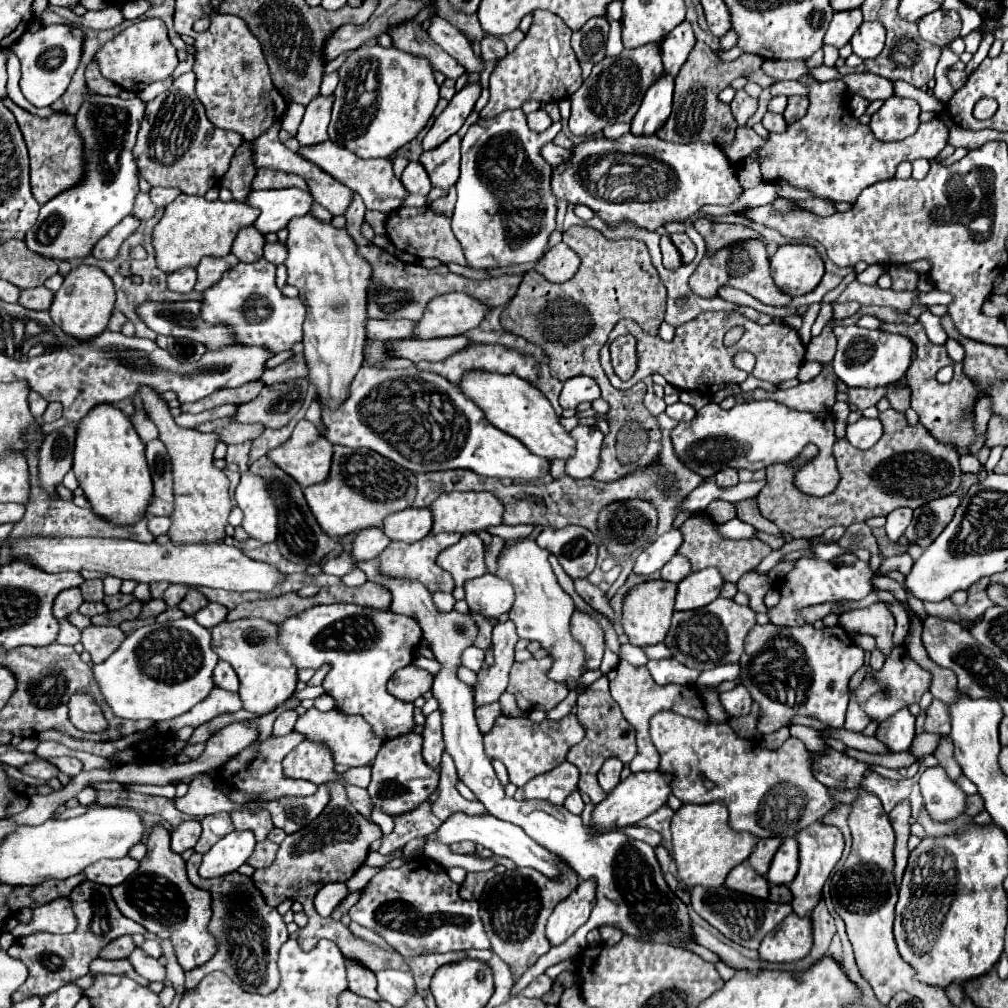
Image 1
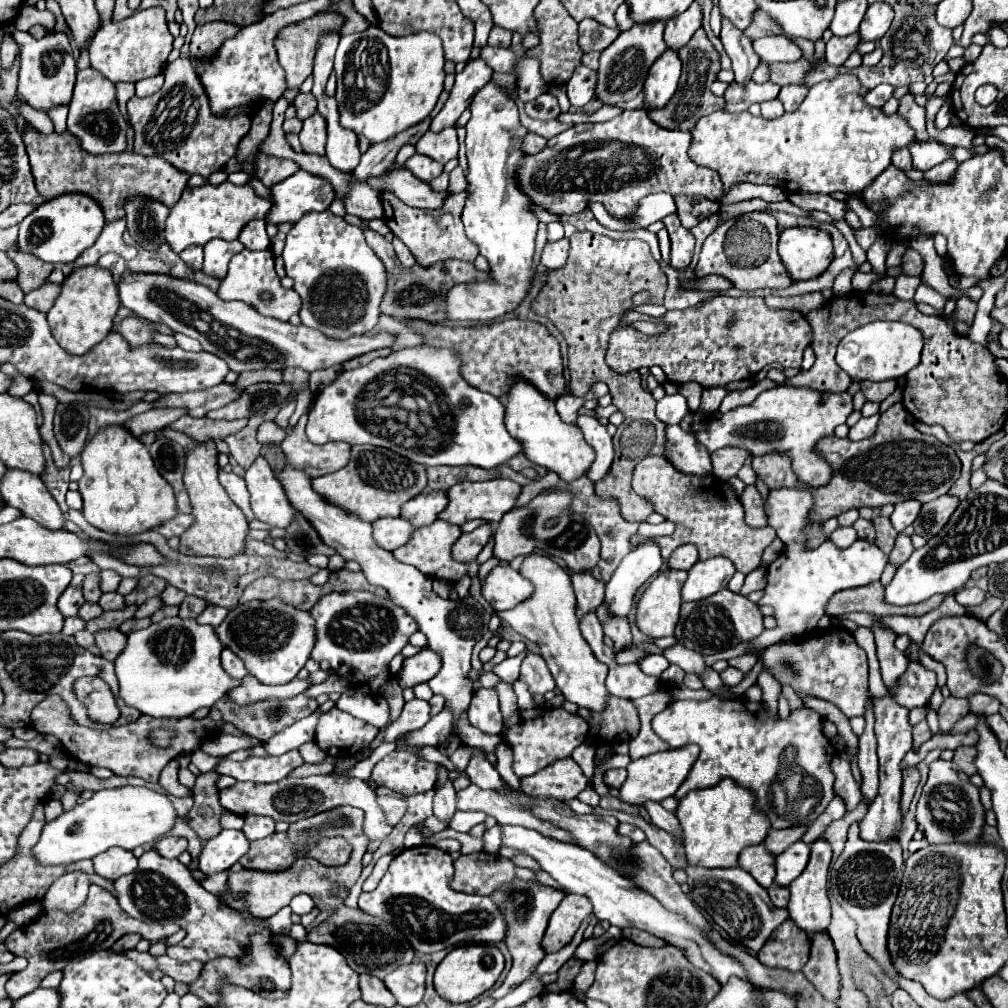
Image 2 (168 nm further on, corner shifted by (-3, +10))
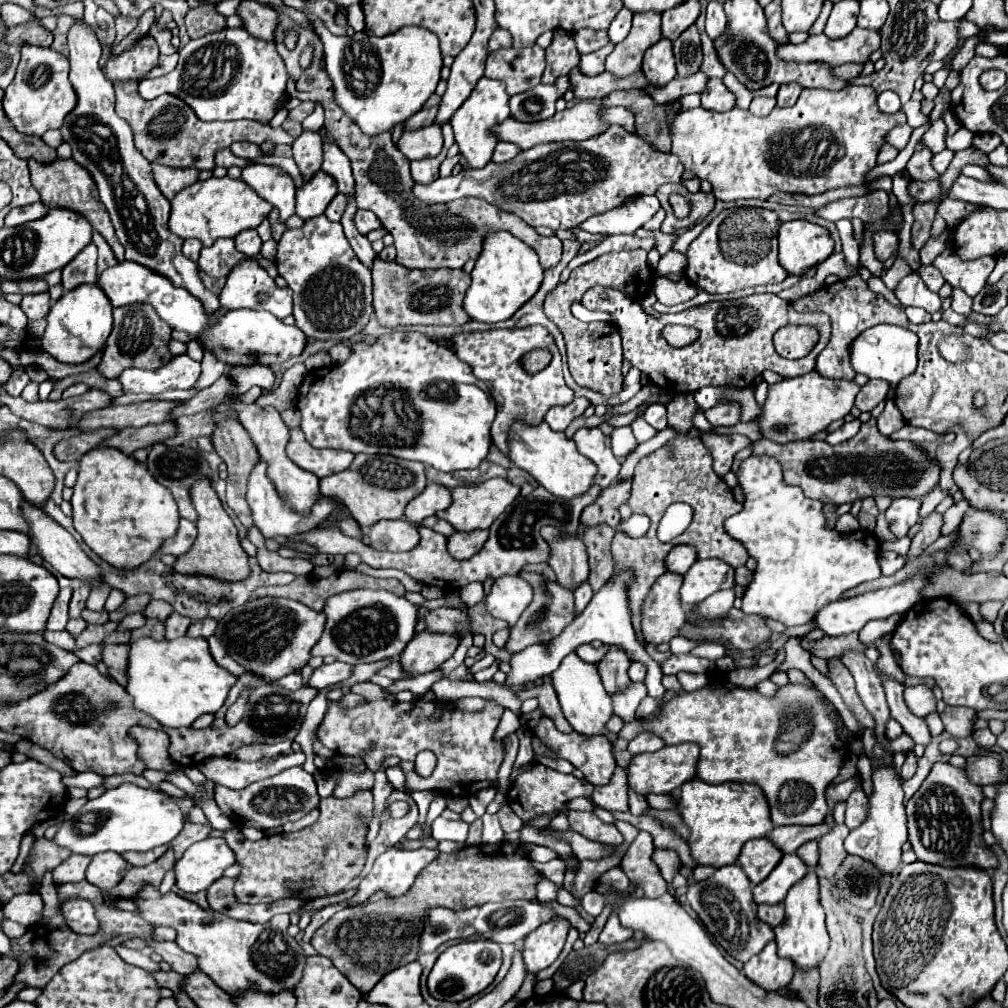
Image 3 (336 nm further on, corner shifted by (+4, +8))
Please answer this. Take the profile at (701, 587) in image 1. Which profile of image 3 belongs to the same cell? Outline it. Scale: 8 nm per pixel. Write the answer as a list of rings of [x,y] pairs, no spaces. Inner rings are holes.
[[[699,559],[683,575],[681,603],[691,607],[721,589],[733,587],[733,567],[719,559]]]

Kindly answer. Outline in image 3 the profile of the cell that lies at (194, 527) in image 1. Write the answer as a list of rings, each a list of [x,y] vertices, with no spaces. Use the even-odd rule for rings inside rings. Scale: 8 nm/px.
[[[199,479],[197,483],[193,483],[191,487],[191,501],[193,507],[199,515],[197,519],[197,529],[199,535],[193,543],[193,549],[189,549],[185,555],[179,555],[173,569],[179,573],[201,573],[201,575],[213,575],[217,579],[225,579],[225,581],[239,581],[245,579],[249,575],[249,561],[247,561],[247,553],[243,551],[239,537],[237,537],[237,527],[233,523],[233,519],[227,515],[227,511],[223,509],[223,503],[219,501],[211,479]]]

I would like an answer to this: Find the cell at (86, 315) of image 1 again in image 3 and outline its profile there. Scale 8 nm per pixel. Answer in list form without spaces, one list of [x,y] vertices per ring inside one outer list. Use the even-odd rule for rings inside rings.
[[[97,283],[81,285],[55,301],[47,313],[47,327],[41,337],[41,347],[45,353],[55,357],[63,363],[85,363],[89,361],[99,349],[105,347],[105,341],[113,327],[113,305],[109,303],[107,295],[99,289]]]

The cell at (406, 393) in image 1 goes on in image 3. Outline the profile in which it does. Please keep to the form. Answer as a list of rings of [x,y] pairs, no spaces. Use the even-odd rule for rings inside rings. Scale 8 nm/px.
[[[393,331],[371,345],[355,343],[353,355],[343,365],[309,371],[299,387],[297,407],[307,441],[317,447],[343,449],[351,453],[381,453],[419,461],[437,471],[477,469],[491,449],[491,423],[495,419],[493,397],[467,363],[449,347],[437,345],[417,331]]]

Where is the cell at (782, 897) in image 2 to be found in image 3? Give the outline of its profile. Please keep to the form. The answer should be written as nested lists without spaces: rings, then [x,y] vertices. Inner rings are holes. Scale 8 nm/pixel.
[[[775,903],[775,905],[759,905],[757,909],[757,917],[765,923],[769,923],[771,927],[777,927],[783,917],[785,917],[785,911],[783,911],[783,903]]]

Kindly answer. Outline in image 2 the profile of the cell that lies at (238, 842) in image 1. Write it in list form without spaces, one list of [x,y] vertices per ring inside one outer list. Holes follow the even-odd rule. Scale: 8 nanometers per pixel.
[[[224,829],[222,833],[204,843],[202,853],[198,857],[198,869],[204,875],[228,871],[246,853],[248,853],[248,839],[244,837],[244,833]]]

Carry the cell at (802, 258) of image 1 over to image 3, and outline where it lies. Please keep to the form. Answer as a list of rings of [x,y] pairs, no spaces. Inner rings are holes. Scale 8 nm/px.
[[[789,221],[779,227],[779,263],[789,275],[805,275],[833,253],[827,229],[809,221]]]

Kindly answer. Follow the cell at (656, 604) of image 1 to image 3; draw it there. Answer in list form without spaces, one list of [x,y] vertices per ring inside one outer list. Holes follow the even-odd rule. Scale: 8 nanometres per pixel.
[[[667,571],[649,589],[641,607],[641,629],[647,643],[669,643],[675,635],[679,635],[685,621],[685,611],[679,601],[681,583],[683,575]]]

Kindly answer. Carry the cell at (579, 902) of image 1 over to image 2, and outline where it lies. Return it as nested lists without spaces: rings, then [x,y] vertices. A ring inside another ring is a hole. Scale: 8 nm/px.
[[[566,895],[558,909],[552,913],[546,935],[542,939],[542,949],[546,953],[560,951],[568,945],[578,931],[580,923],[592,913],[592,903],[580,895]]]

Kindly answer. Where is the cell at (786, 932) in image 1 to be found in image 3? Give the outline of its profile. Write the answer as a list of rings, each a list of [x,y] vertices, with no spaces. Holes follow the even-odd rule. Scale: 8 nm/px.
[[[769,941],[759,955],[755,955],[745,963],[743,973],[755,985],[767,991],[779,991],[791,983],[795,967],[793,963],[789,963],[789,959],[781,959],[777,955],[777,943]]]

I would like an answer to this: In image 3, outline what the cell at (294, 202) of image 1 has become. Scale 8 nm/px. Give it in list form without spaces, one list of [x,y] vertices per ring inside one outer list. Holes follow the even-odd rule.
[[[317,171],[313,179],[305,179],[301,187],[297,187],[297,203],[295,203],[295,215],[303,221],[321,215],[331,199],[337,195],[337,183],[333,177],[329,177],[323,171]]]

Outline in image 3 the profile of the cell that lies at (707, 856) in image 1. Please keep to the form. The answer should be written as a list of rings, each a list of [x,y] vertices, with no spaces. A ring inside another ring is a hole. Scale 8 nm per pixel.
[[[691,779],[681,787],[677,809],[679,815],[683,817],[683,823],[689,827],[687,845],[691,849],[691,859],[697,865],[709,865],[715,869],[735,863],[743,843],[767,837],[769,831],[773,829],[767,799],[757,785],[745,783],[709,785],[699,779]]]

